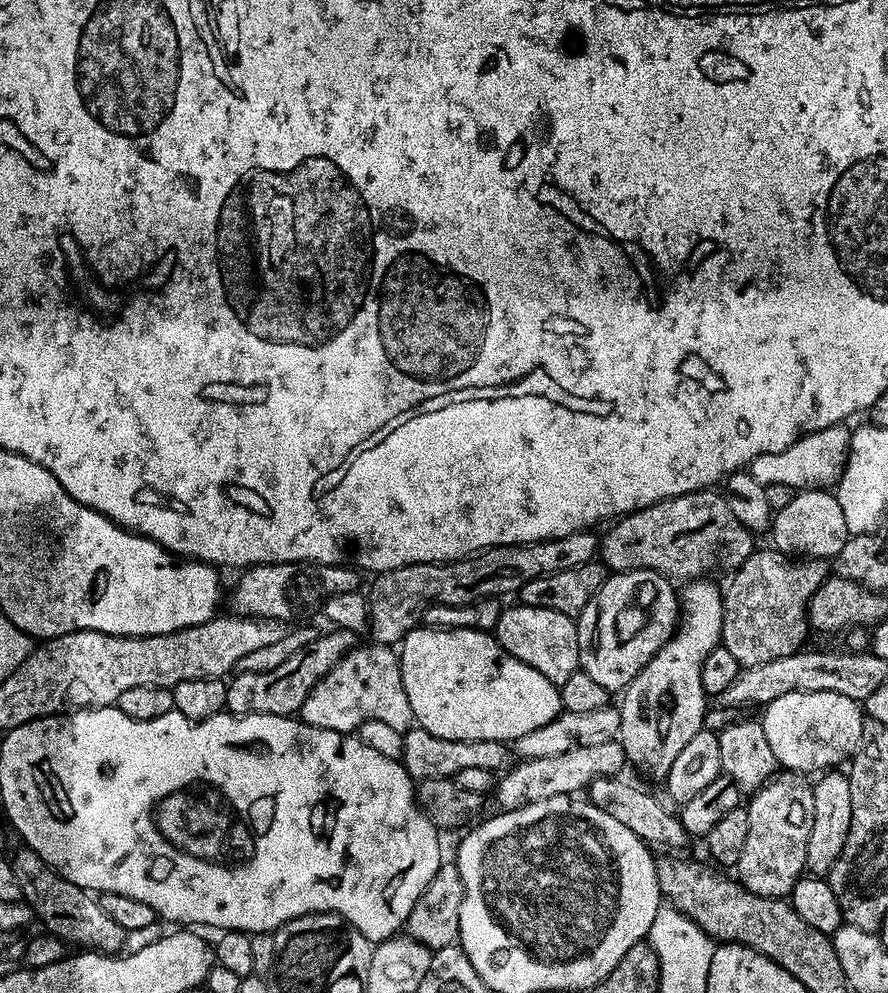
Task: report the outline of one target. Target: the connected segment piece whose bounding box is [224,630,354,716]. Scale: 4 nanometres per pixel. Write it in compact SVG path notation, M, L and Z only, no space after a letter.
M332 630L329 636L317 635L314 642L306 642L298 654L290 654L282 666L265 672L237 671L227 681L225 709L234 716L250 714L274 714L275 716L292 716L299 713L302 702L314 690L314 686L344 655L354 646L353 633Z

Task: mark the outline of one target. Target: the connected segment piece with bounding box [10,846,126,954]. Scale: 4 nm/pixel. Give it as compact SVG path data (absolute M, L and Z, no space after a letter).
M20 846L17 847L18 850L16 853L11 853L10 859L12 862L12 869L14 870L14 878L18 878L18 886L20 887L20 895L22 897L22 900L25 902L25 904L28 904L29 907L32 908L32 911L34 913L35 919L39 921L41 920L42 923L45 924L47 931L51 933L53 936L59 937L60 940L64 941L67 945L72 946L72 944L84 944L80 946L87 946L91 951L93 952L102 952L105 954L116 954L121 951L120 948L124 944L124 939L126 939L126 933L124 931L124 928L122 926L118 926L118 922L114 922L111 918L109 918L106 914L106 910L102 910L102 906L100 905L99 899L93 893L83 889L79 888L78 886L74 886L74 882L70 882L66 878L62 878L62 874L58 874L55 872L54 869L52 869L49 864L47 864L42 858L38 858L38 854L34 854L34 850L30 850L29 848Z

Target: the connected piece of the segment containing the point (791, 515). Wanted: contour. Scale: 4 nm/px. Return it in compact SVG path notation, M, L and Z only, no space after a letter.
M801 489L789 505L773 515L771 543L777 551L804 558L831 559L842 550L849 538L842 506L827 489Z

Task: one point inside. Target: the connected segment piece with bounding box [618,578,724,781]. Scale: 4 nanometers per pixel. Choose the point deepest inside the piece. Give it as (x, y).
(663, 707)

